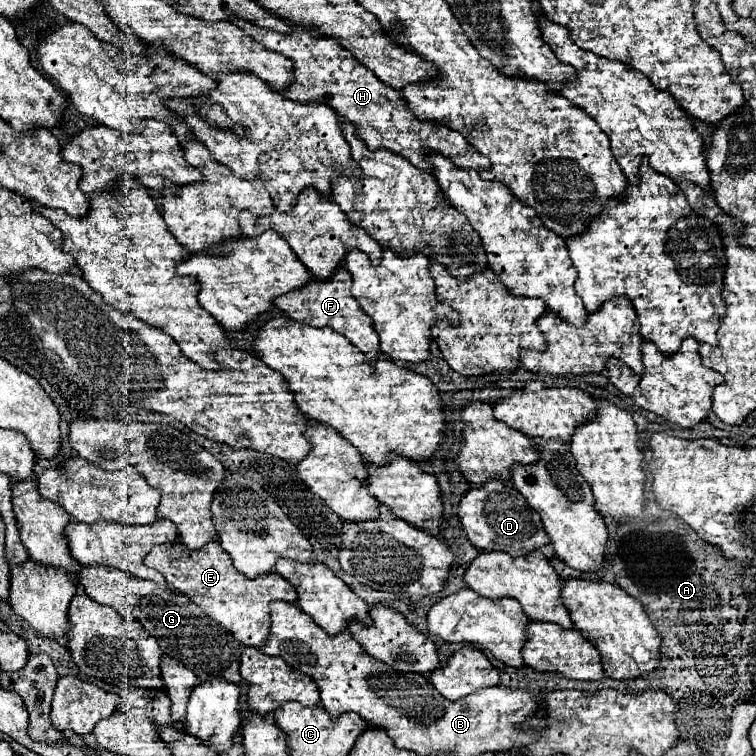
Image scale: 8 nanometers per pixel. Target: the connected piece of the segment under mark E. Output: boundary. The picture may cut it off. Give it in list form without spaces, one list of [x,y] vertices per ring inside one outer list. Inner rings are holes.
[[[211,541],[199,551],[187,551],[183,545],[159,545],[153,547],[147,555],[147,565],[157,569],[175,591],[187,595],[193,603],[197,603],[213,621],[223,625],[227,631],[233,633],[237,641],[249,647],[261,647],[271,633],[271,619],[269,619],[269,603],[271,601],[285,601],[297,603],[297,591],[277,573],[267,573],[263,577],[247,579],[245,575],[237,573],[231,563],[229,553],[221,549],[217,541]]]

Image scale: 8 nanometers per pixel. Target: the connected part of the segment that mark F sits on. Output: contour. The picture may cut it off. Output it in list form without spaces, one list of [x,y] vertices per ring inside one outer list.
[[[339,265],[329,279],[311,279],[307,285],[293,289],[275,299],[275,305],[291,319],[311,325],[311,327],[331,327],[333,331],[345,335],[367,359],[377,359],[379,353],[379,337],[371,325],[367,313],[363,313],[359,301],[351,295],[351,275]]]

